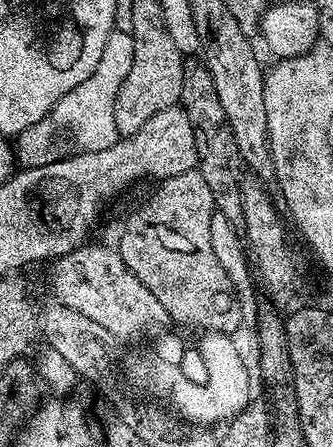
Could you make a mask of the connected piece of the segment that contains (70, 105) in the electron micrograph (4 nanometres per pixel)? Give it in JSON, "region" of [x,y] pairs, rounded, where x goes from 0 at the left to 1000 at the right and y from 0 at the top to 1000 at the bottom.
{"region":[[[348,63],[324,81],[324,98],[312,98],[312,119],[300,125],[300,143],[288,143],[288,161],[252,179],[252,188],[228,188],[204,215],[180,215],[180,224],[150,246],[132,268],[120,268],[96,286],[84,286],[48,309],[48,362],[57,374],[129,371],[147,362],[171,362],[174,309],[189,309],[204,324],[222,327],[234,340],[300,340],[300,331],[336,331],[360,313],[348,286],[342,235],[360,206],[360,188],[372,188],[372,170],[396,154],[402,123],[402,85],[375,65]]]}

